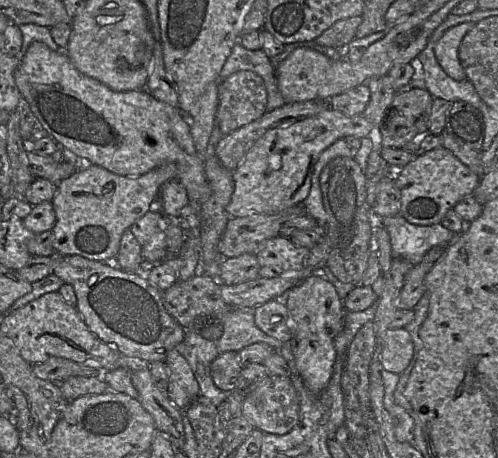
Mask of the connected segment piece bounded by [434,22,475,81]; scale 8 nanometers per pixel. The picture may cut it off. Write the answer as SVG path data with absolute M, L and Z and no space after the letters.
M465 22L448 29L435 44L435 57L444 72L454 80L467 80L462 68L458 50L464 36L474 27L475 23Z

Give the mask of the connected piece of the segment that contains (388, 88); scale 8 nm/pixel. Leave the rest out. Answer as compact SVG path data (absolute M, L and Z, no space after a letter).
M387 75L370 79L367 83L370 90L370 100L363 112L363 116L379 127L386 119L396 91Z

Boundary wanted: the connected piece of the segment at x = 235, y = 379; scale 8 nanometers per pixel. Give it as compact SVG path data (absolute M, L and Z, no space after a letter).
M234 351L219 354L210 366L214 384L225 393L239 387L242 370L239 352Z

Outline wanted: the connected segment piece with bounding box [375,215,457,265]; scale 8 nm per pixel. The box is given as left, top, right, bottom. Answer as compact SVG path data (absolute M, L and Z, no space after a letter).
M402 216L375 218L389 233L392 258L402 258L418 264L434 246L448 246L457 236L440 223L415 225Z

